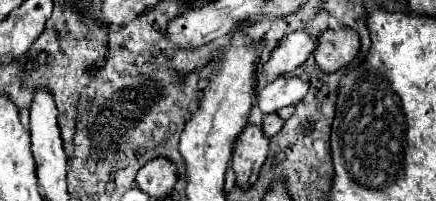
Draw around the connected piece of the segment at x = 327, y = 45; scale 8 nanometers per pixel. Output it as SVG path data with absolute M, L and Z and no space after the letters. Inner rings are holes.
M351 28L327 30L319 36L319 46L315 50L315 60L325 74L333 74L353 62L359 54L361 42L359 34Z

